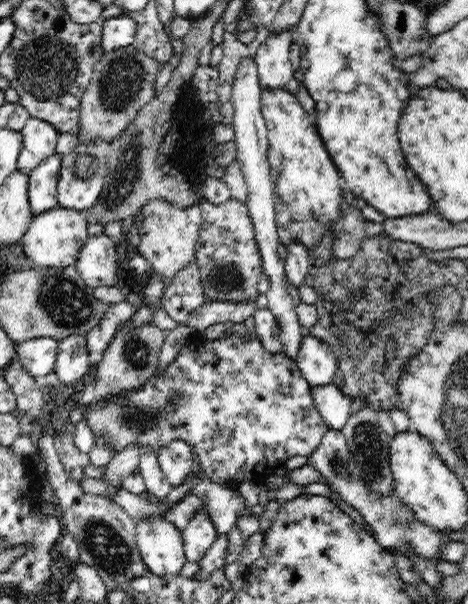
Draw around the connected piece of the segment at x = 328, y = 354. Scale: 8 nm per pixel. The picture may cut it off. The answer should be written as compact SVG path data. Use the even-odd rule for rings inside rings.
M312 335L302 338L296 364L311 387L330 385L337 363L334 350L326 342Z

